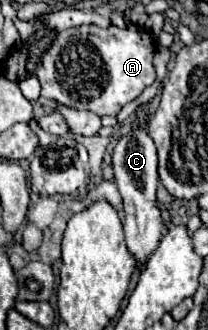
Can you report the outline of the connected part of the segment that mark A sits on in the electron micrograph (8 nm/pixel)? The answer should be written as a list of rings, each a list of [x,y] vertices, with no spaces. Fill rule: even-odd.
[[[81,25],[59,31],[51,49],[43,53],[35,75],[41,83],[41,95],[63,103],[73,109],[87,109],[103,115],[117,115],[123,105],[133,101],[157,75],[153,67],[153,53],[157,51],[155,39],[145,29],[129,29],[109,25],[101,29],[97,25]]]

